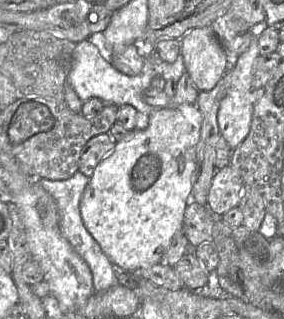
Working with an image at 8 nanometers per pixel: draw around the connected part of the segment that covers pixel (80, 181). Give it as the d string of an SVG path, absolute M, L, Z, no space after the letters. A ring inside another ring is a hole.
M78 171L67 180L53 181L45 178L39 178L38 180L43 189L56 201L59 216L59 228L62 236L90 267L93 275L94 292L99 294L118 285L119 282L116 275L117 267L113 265L110 259L105 255L100 245L88 232L82 221L80 199L90 178Z

